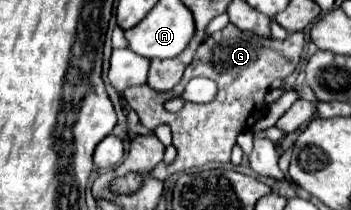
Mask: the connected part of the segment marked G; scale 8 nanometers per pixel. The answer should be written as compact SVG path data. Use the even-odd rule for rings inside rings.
M228 23L222 31L216 31L212 37L208 37L198 49L192 59L192 63L186 67L180 85L176 85L172 91L154 91L148 83L138 87L128 87L124 91L124 99L133 109L140 123L154 129L156 125L170 125L174 135L174 147L176 157L168 165L164 163L164 169L152 169L150 177L156 177L160 181L166 181L174 173L188 173L188 169L200 167L204 163L228 163L230 151L236 143L236 137L254 127L258 119L262 119L268 111L266 105L266 93L274 79L284 79L284 75L290 75L302 55L304 45L304 33L290 33L284 41L272 39L272 37L258 37L254 33L246 33L238 29L236 25ZM192 77L208 77L218 85L218 93L210 103L186 103L178 113L168 113L164 109L164 101L170 97L176 97L184 91L184 85Z

